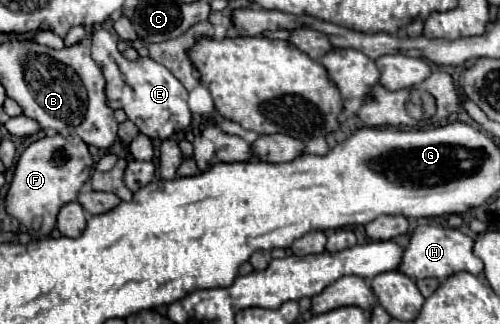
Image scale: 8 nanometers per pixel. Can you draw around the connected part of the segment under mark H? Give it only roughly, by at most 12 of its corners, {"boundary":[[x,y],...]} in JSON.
{"boundary":[[417,226],[397,270],[445,280],[481,276],[473,238],[443,226]]}

